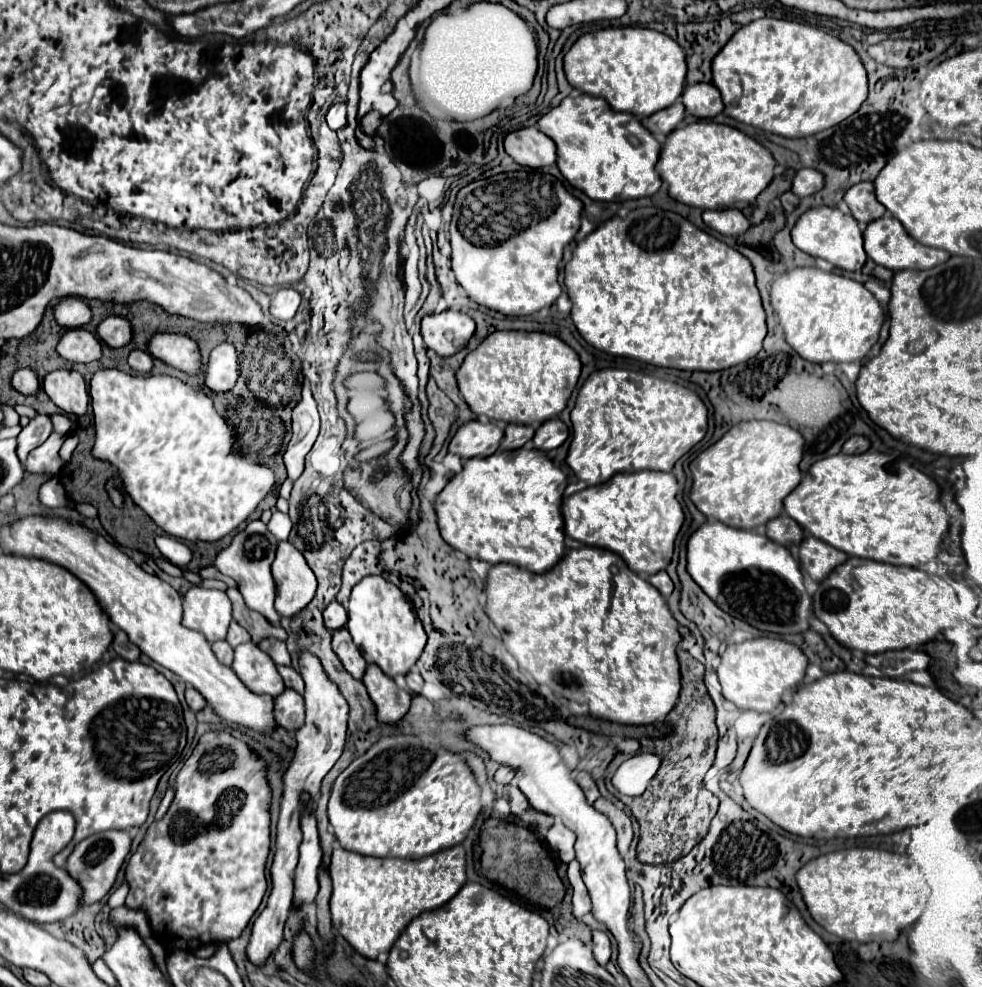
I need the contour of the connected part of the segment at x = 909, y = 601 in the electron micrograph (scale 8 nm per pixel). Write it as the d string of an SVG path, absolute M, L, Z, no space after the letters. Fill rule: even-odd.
M848 558L818 584L812 612L842 646L864 654L882 654L922 646L940 630L956 626L958 598L946 580L918 568Z

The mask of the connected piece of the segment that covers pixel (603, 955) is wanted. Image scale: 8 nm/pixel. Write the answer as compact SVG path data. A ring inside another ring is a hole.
M594 932L592 936L594 940L594 958L600 966L606 966L612 954L612 946L610 946L610 938L606 932Z

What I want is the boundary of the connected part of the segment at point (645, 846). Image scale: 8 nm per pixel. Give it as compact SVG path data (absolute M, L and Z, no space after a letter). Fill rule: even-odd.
M678 650L678 662L680 662L680 672L682 672L682 692L680 692L680 698L678 698L678 704L674 706L674 710L664 718L664 722L668 726L672 726L672 736L650 740L650 746L646 746L646 752L658 754L662 758L660 770L654 776L652 786L638 798L628 798L628 796L614 792L614 796L618 796L624 804L630 806L632 814L640 822L638 860L646 862L646 864L666 864L666 862L674 862L674 860L686 856L700 840L704 840L704 836L708 834L710 822L718 812L718 798L712 792L708 792L702 782L704 774L708 772L708 768L714 762L716 740L718 740L718 730L714 724L714 714L716 714L714 702L704 686L704 666L684 650Z

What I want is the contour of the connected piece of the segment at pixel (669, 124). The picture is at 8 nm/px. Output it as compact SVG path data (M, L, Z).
M676 100L672 106L656 112L652 116L646 116L640 122L644 128L648 128L656 136L656 134L670 134L682 122L682 118L684 118L684 106L680 100Z

